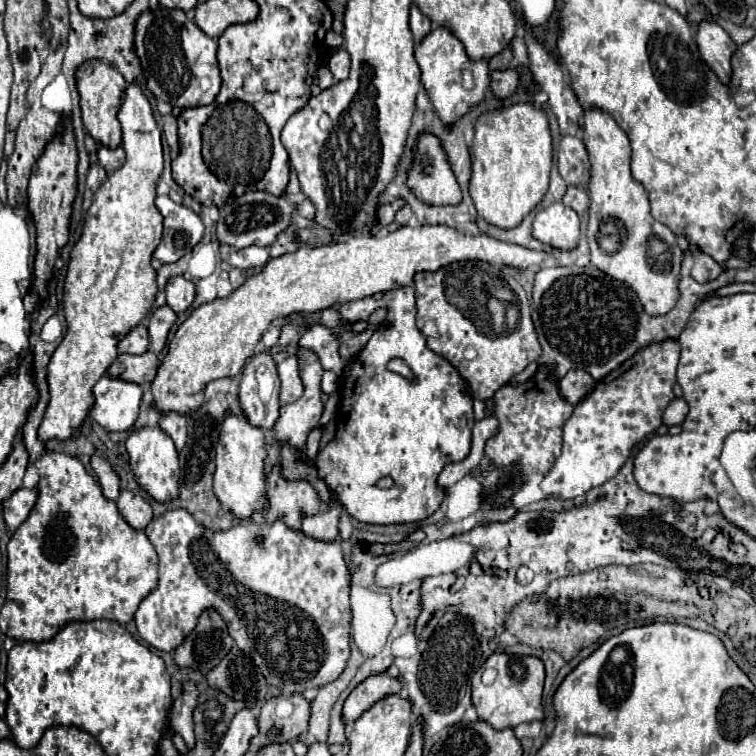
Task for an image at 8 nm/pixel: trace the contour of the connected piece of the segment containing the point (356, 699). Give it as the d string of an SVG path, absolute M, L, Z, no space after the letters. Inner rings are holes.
M386 673L370 675L346 699L346 703L344 703L344 723L356 721L376 701L380 701L386 695L400 693L400 691L402 691L402 683L400 683L398 677L390 677Z

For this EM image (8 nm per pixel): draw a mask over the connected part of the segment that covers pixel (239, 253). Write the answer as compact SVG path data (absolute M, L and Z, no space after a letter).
M220 245L220 257L230 267L250 269L250 267L262 267L268 261L268 251L256 245L250 245L244 249L236 249L232 245Z

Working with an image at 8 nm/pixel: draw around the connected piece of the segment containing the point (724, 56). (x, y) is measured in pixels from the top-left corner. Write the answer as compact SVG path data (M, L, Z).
M700 23L696 31L696 41L702 59L708 63L708 67L718 75L718 79L728 85L732 77L732 55L736 53L736 43L730 39L730 35L716 23Z

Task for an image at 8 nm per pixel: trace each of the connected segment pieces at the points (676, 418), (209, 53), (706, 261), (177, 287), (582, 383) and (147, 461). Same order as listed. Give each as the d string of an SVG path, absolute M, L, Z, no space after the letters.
M680 397L680 399L674 399L668 407L666 407L666 411L664 411L664 415L662 415L662 423L666 425L666 427L672 427L672 425L680 425L686 419L686 415L688 415L688 403Z
M178 9L144 11L136 21L136 55L140 57L146 87L158 101L166 101L172 107L188 109L196 105L208 105L220 91L220 71L216 61L218 45L212 37L204 35L198 25Z
M690 245L690 253L692 253L692 259L694 259L692 277L698 283L712 281L712 279L716 279L722 273L722 267L710 255L704 255L696 245Z
M172 277L168 283L166 283L166 305L172 307L172 311L180 313L180 311L186 311L192 301L194 301L194 283L184 279L184 277Z
M572 369L566 373L564 379L560 379L560 395L564 395L564 399L568 399L568 403L576 405L592 389L592 383L594 383L594 379L588 373Z
M158 427L134 429L126 439L126 449L130 455L130 467L140 487L144 487L156 501L170 501L178 495L178 451L172 439L168 439L168 433L164 433Z

